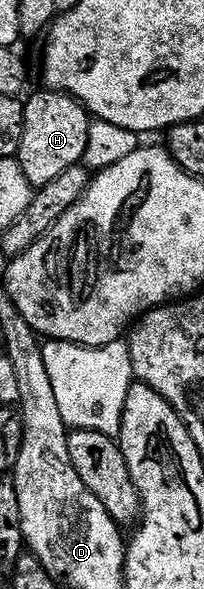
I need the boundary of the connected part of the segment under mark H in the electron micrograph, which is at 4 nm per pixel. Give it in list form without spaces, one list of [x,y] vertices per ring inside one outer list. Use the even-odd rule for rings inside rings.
[[[59,90],[42,91],[37,93],[31,101],[23,104],[23,137],[17,157],[19,165],[23,167],[25,178],[39,190],[46,189],[48,187],[46,184],[53,183],[62,172],[69,171],[75,163],[78,165],[82,161],[87,152],[87,143],[93,123],[87,109],[75,97],[66,95]]]

